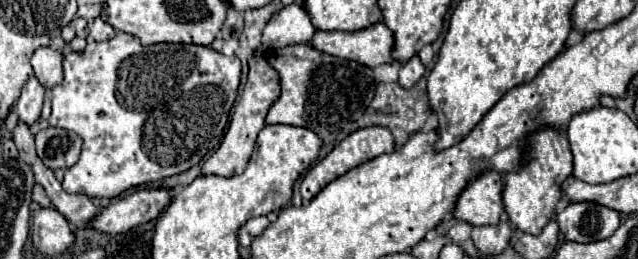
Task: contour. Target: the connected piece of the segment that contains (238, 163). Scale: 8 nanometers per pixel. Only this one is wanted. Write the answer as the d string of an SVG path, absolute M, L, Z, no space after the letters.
M261 52L261 56L255 60L255 64L251 64L247 84L243 88L241 98L235 104L235 112L233 112L231 122L229 122L229 130L227 130L219 150L201 168L203 176L209 176L209 174L235 176L235 174L241 174L245 170L245 166L251 158L251 152L255 148L255 138L257 138L259 130L265 126L265 116L267 116L273 100L279 96L279 76L275 76L275 74L277 72L273 68L269 68L269 64L267 64L265 52Z

